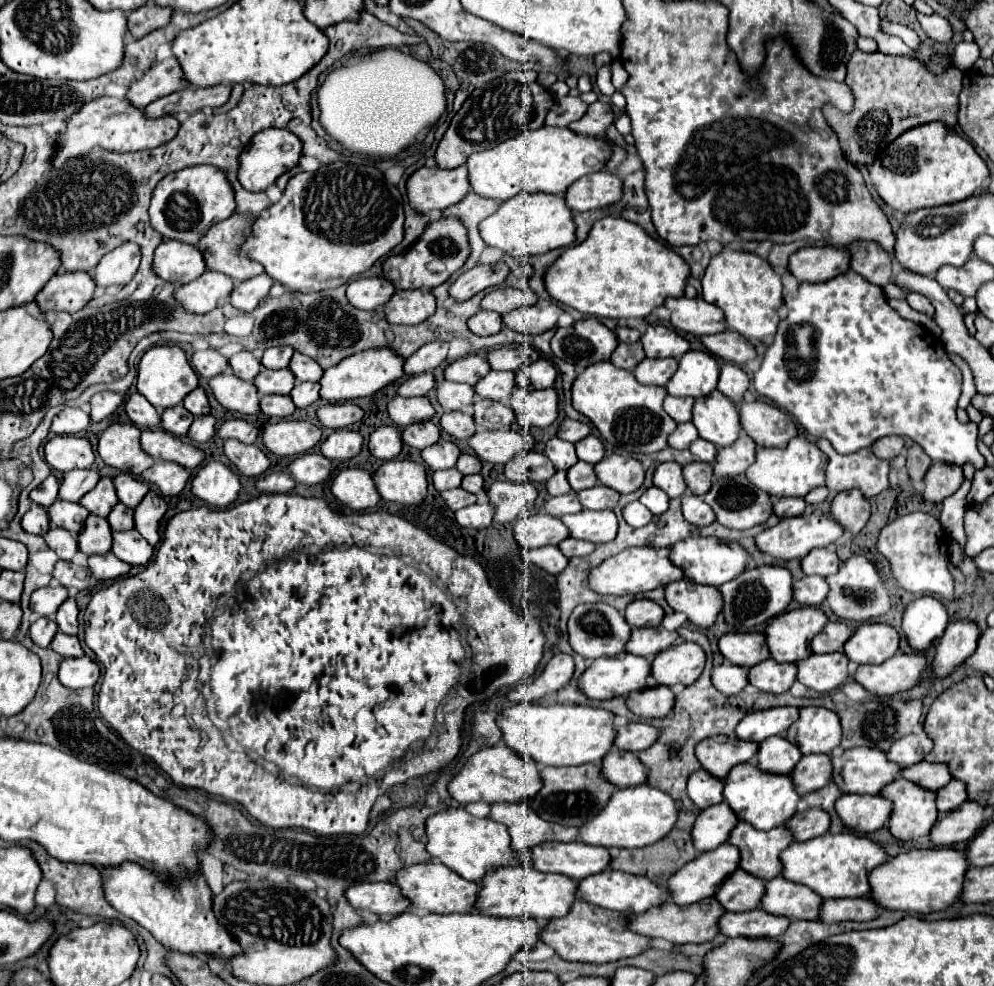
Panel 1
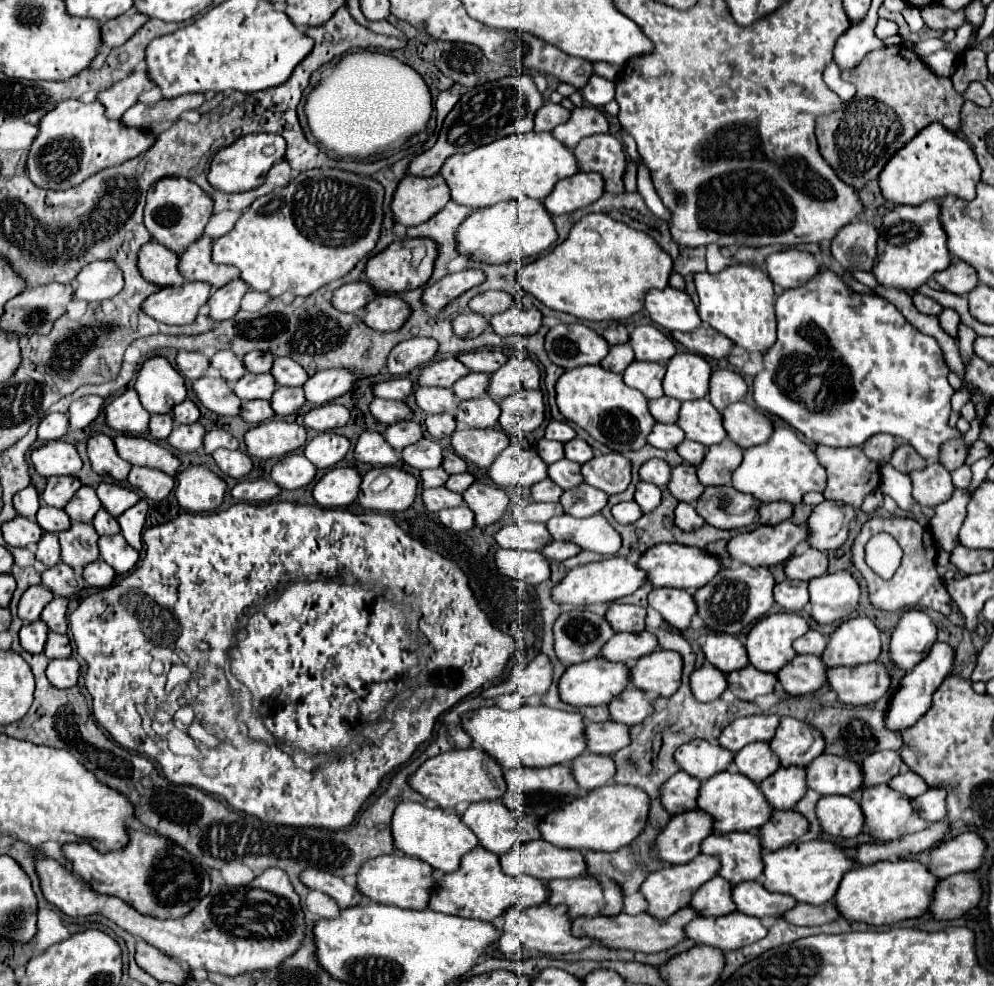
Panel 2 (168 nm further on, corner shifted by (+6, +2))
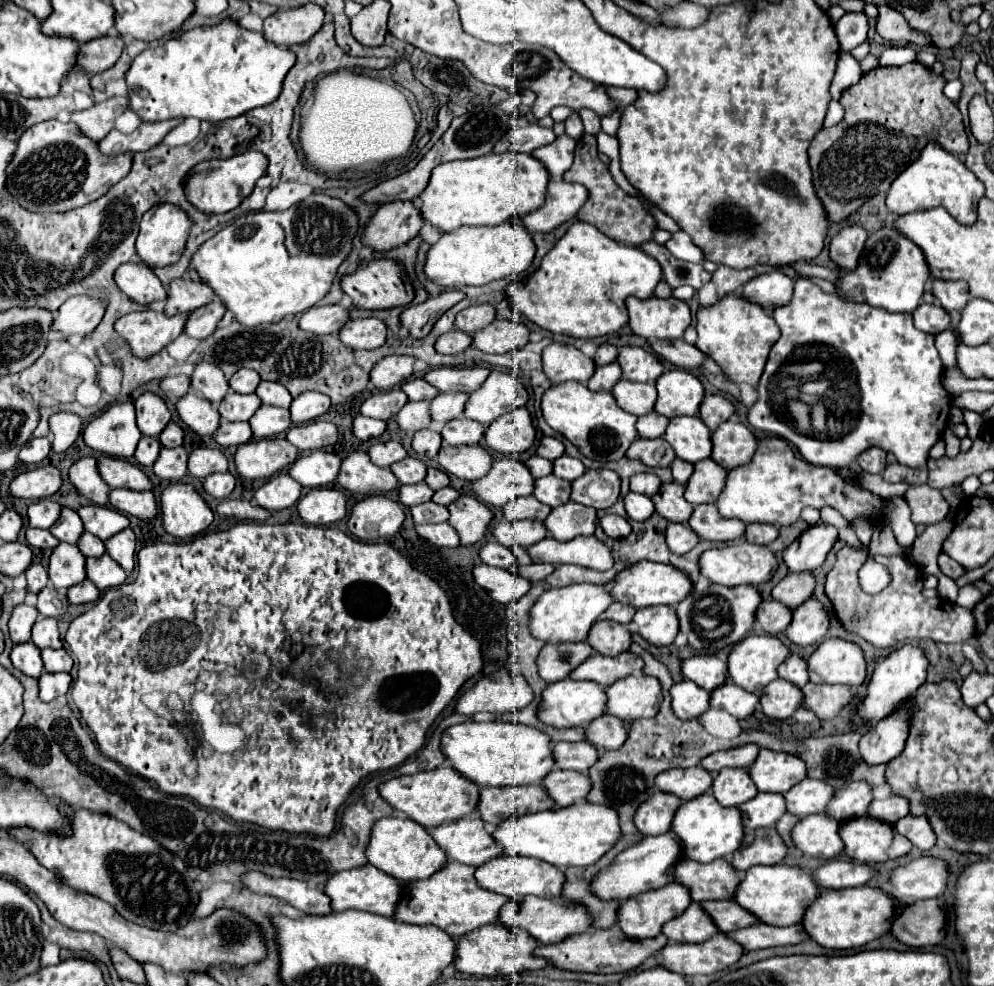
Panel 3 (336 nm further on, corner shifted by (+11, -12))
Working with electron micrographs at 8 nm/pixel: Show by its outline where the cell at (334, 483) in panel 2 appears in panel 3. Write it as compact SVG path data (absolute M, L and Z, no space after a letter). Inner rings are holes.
M313 488L299 500L297 510L307 524L327 526L347 514L347 498L337 488Z

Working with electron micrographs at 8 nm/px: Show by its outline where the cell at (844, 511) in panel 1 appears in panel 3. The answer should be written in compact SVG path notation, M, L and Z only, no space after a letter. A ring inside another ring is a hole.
M815 524L809 530L805 530L783 554L789 572L819 568L837 540L839 540L837 528L829 524Z

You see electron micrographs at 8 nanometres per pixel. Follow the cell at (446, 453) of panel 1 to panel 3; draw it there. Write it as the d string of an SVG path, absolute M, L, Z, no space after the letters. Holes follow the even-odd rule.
M407 456L405 460L395 462L395 464L391 466L391 470L393 470L393 474L397 476L399 484L417 484L417 482L425 480L427 466L425 466L419 458Z

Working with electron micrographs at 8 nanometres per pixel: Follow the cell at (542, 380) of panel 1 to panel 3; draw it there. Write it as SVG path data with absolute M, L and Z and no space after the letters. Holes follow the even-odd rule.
M491 370L485 384L469 396L465 416L489 426L501 414L525 406L529 394L519 378L505 370Z

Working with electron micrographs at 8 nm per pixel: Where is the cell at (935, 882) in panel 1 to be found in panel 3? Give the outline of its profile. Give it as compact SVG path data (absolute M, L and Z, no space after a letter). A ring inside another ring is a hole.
M859 886L859 888L841 888L841 890L823 890L819 898L807 908L803 916L805 932L825 948L857 948L875 938L881 938L889 932L889 920L893 920L893 912L897 912L897 904L893 904L891 896L881 888Z

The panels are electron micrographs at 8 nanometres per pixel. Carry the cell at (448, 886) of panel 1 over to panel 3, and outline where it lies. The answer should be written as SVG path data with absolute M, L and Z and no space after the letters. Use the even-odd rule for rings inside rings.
M367 864L361 868L343 870L343 872L337 872L335 876L331 876L329 882L325 884L325 894L331 898L331 906L335 912L363 910L363 912L373 912L373 914L393 918L393 912L403 894L403 884L397 878Z

